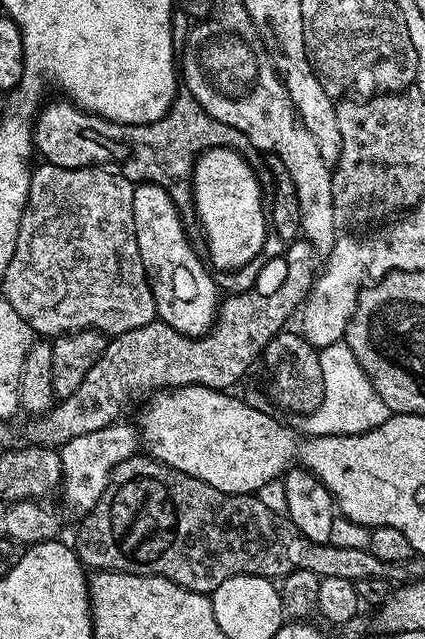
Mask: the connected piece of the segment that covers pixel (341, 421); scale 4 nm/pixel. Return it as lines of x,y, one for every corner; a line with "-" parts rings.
349,342
328,345
321,348
318,355
323,369
324,399
318,409
297,420
299,432
306,435
359,435
390,418
392,412
384,405
380,393
376,393
372,381
368,381
364,369
360,369
360,361
356,361
356,353
352,353

